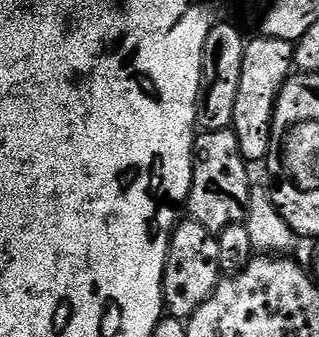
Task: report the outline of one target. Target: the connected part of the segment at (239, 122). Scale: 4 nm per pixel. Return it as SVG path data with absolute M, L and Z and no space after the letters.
M263 33L257 35L257 39L249 38L244 44L242 79L238 81L238 97L234 100L234 117L230 128L238 137L238 149L249 165L263 164L268 158L276 98L294 71L293 44Z

